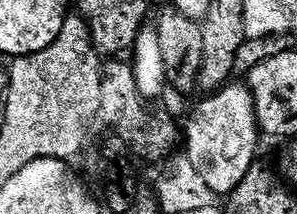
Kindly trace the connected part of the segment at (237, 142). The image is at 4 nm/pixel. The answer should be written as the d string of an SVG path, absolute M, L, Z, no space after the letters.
M236 81L228 83L224 85L221 89L217 92L203 98L204 100L192 113L188 125L185 124L184 127L184 147L186 145L186 153L188 155L188 159L186 159L187 164L193 168L196 173L200 174L200 177L203 178L204 183L208 185L210 189L214 192L218 193L219 195L229 195L231 192L234 191L236 185L240 183L247 176L249 171L253 166L255 166L256 160L256 153L258 151L258 139L260 140L260 132L258 130L258 124L256 124L255 119L255 107L253 106L253 97L250 92L250 89L245 85L240 83L240 85L236 84Z

